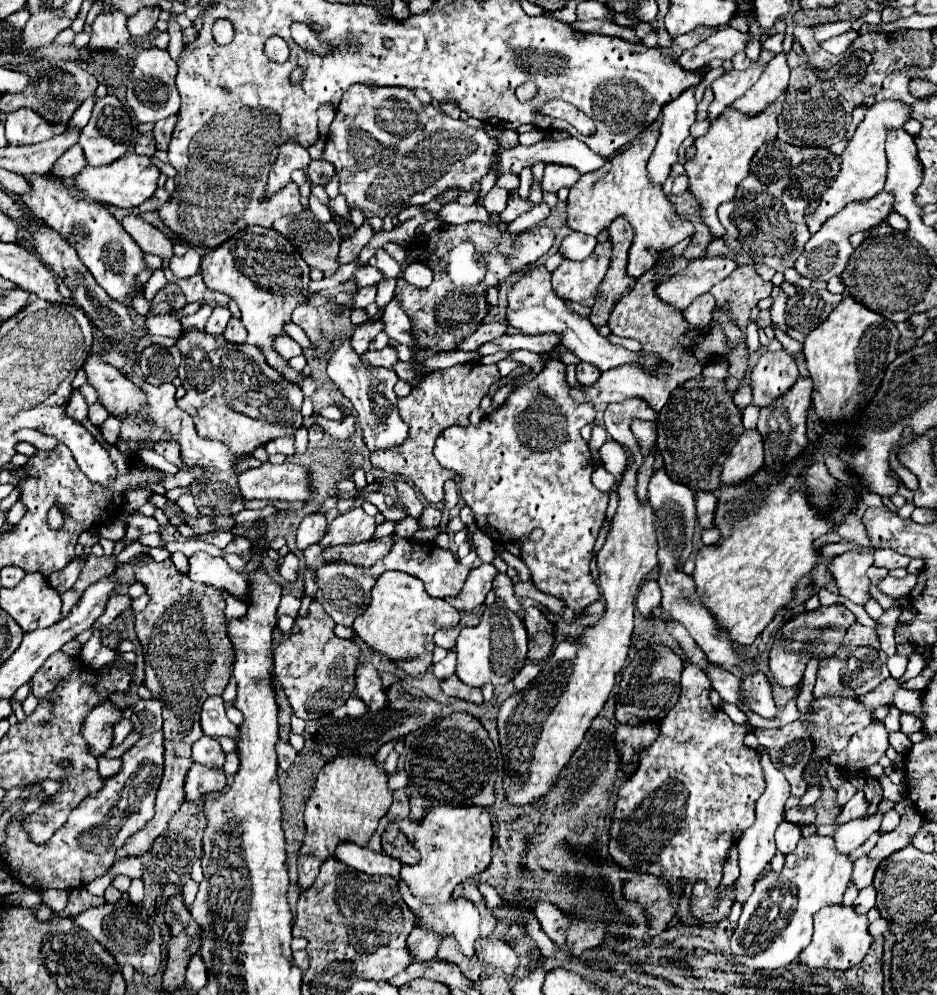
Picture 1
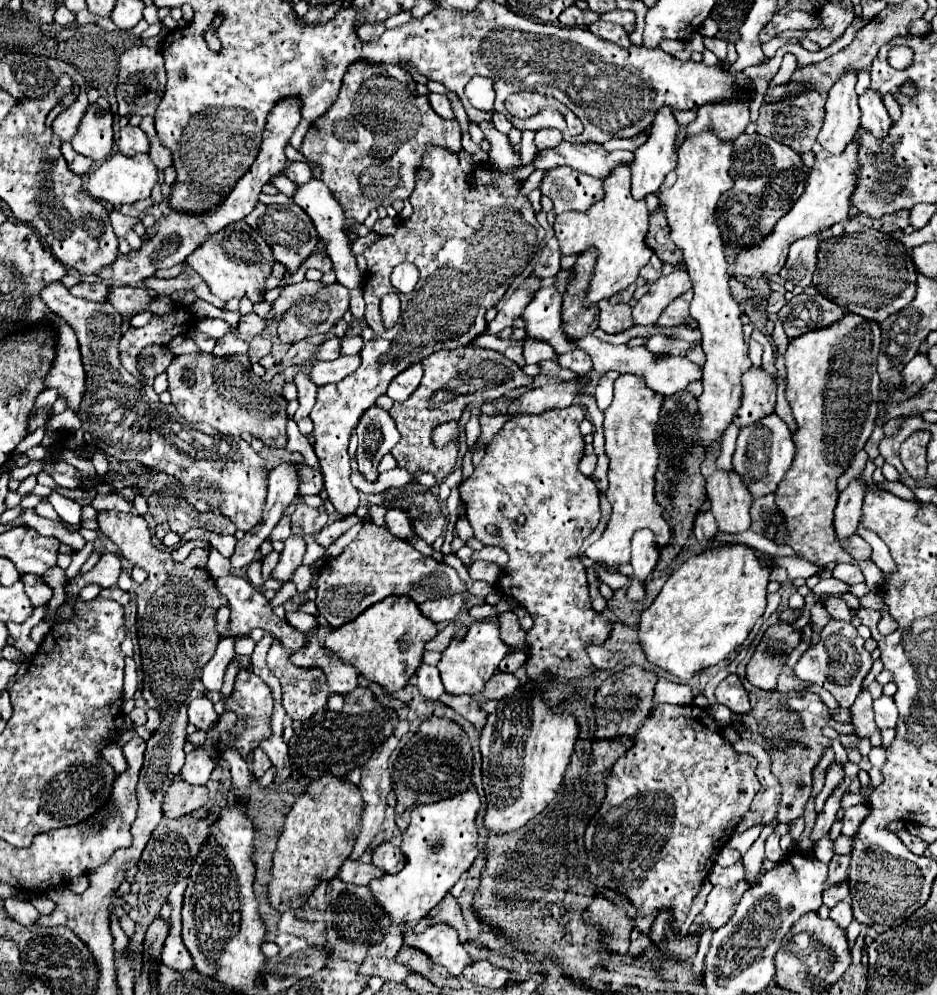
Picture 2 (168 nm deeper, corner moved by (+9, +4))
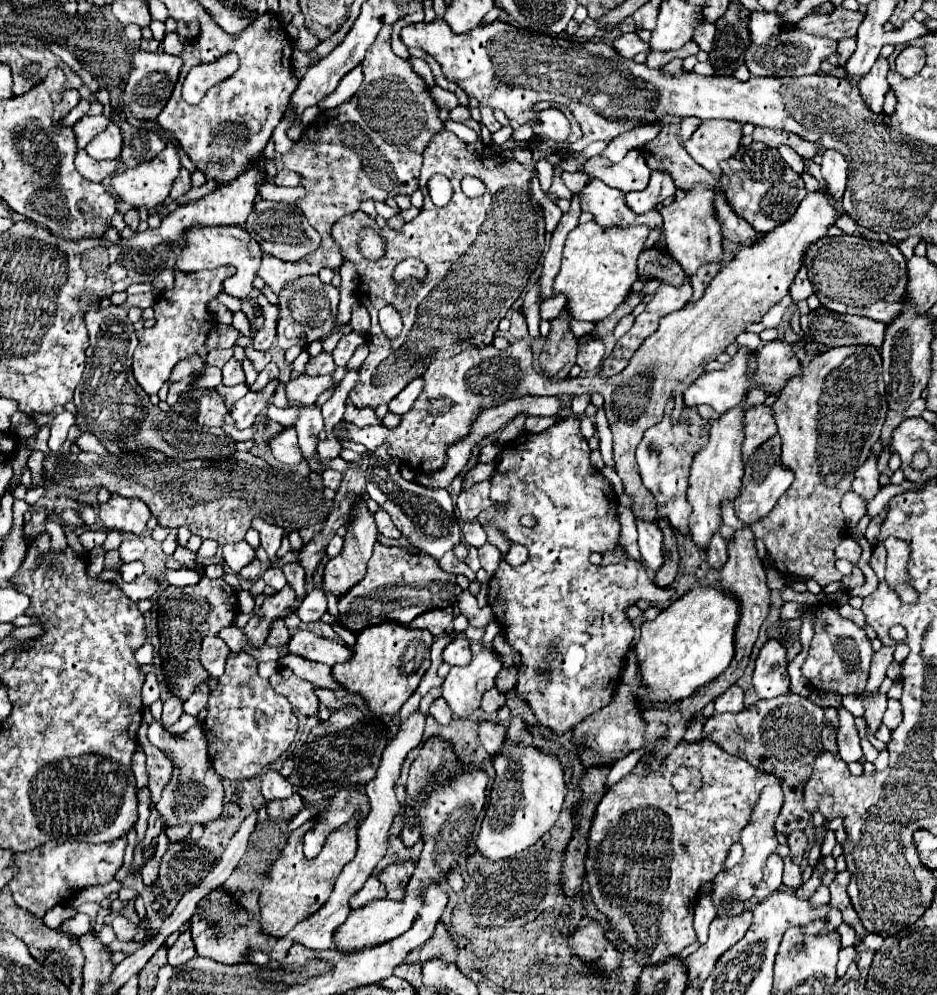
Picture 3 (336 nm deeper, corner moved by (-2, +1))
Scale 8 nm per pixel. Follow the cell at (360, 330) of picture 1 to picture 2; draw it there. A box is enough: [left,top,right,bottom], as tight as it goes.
[316,336,342,360]

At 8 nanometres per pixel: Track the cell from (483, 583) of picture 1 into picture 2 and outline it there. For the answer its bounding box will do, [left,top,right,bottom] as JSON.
[420,594,464,622]

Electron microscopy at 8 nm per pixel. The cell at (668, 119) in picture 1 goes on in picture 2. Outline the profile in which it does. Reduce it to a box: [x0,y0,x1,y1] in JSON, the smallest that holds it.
[632,106,680,200]

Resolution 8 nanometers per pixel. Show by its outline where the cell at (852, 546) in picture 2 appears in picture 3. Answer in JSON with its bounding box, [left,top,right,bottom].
[835,537,861,563]

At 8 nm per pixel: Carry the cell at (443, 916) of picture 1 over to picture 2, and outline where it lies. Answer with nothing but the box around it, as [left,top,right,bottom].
[404,922,472,976]

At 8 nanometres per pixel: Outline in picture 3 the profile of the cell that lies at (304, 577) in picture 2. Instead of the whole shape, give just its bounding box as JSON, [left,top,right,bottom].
[295,589,327,623]

